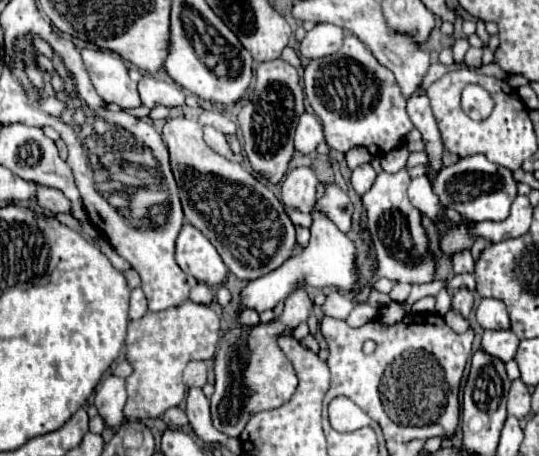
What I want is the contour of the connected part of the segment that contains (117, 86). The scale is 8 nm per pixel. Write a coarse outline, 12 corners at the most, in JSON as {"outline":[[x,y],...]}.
{"outline":[[86,46],[80,56],[106,104],[142,104],[118,54]]}

